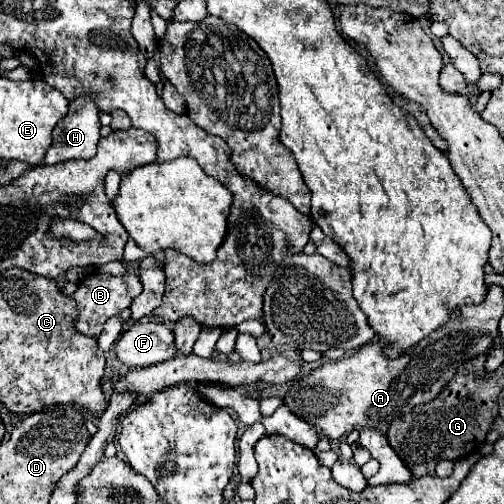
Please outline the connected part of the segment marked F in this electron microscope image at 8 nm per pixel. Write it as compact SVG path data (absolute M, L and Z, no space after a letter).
M133 322L113 344L115 356L129 368L145 368L177 356L173 332L165 324Z

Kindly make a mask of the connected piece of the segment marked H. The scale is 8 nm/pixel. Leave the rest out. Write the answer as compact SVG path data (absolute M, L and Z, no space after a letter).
M75 98L67 116L53 130L53 144L45 154L45 164L93 158L99 142L99 110L91 98Z

